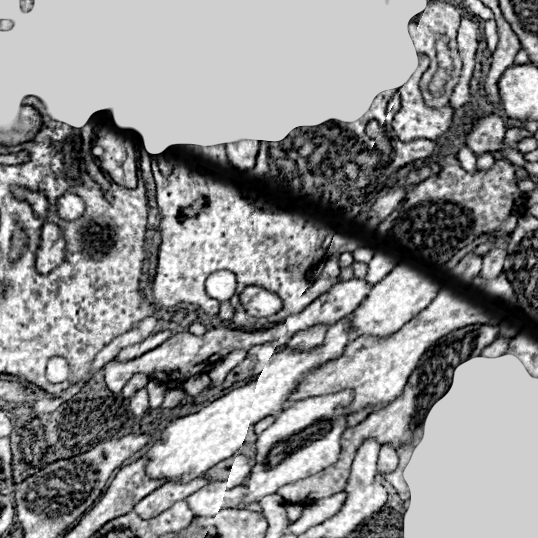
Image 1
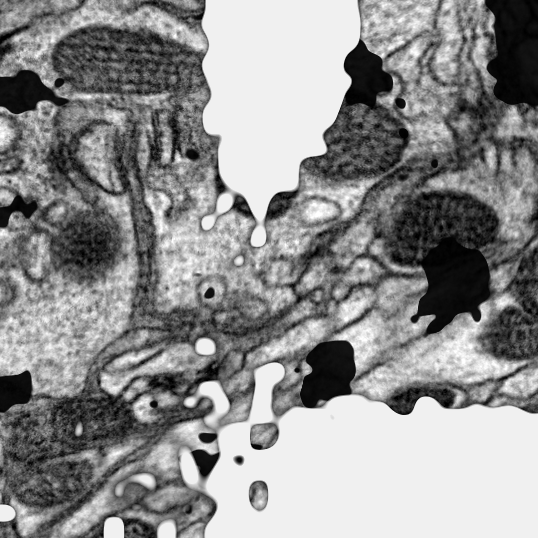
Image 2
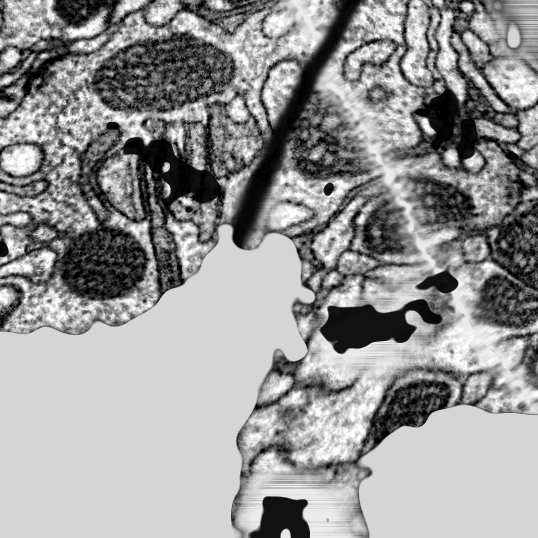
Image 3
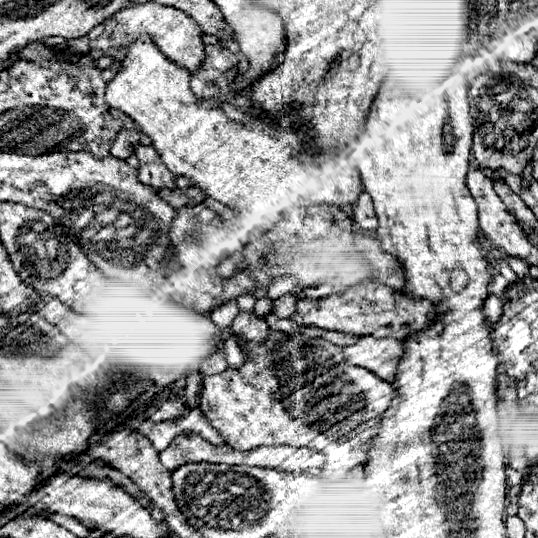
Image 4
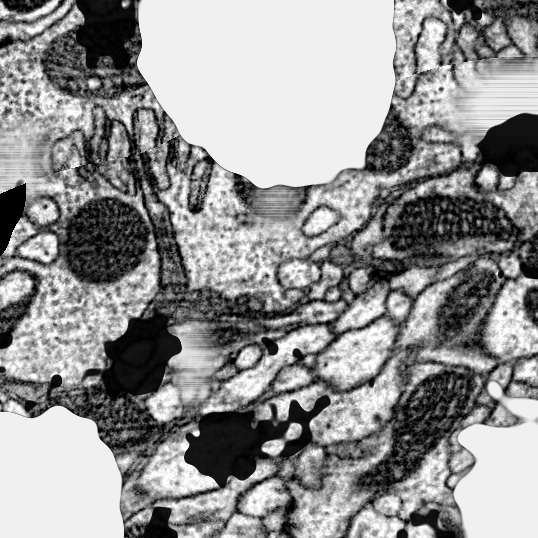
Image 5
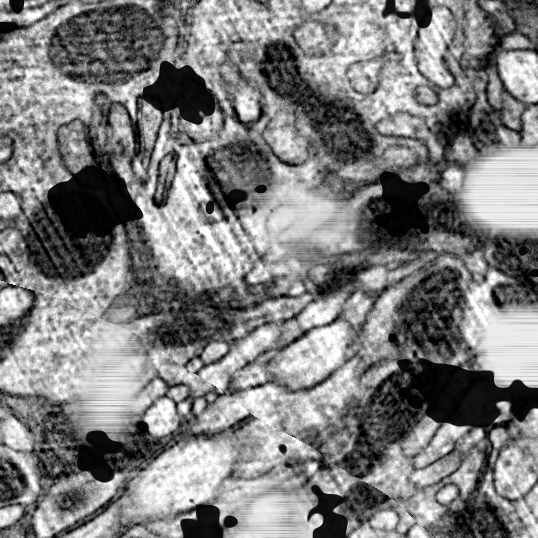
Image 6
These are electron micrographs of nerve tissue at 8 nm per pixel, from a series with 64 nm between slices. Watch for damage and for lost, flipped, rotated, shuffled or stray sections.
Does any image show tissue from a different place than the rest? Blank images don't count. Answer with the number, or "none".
4

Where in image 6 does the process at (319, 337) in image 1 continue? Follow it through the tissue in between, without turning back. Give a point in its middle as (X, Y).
(251, 376)

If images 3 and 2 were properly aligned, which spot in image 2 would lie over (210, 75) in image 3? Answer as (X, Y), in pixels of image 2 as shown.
(177, 70)

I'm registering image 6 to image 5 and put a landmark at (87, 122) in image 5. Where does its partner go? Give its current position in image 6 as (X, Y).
(91, 107)

